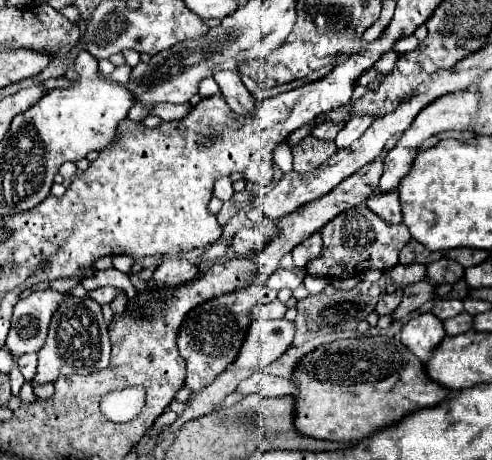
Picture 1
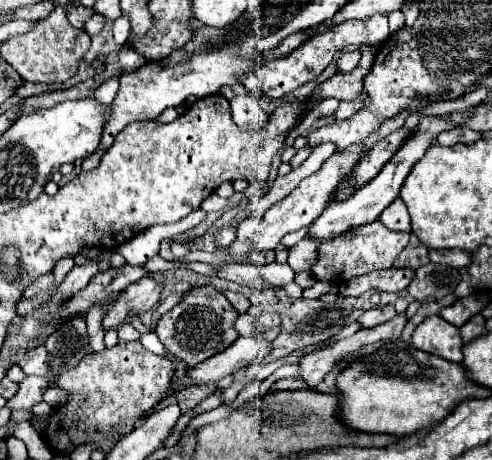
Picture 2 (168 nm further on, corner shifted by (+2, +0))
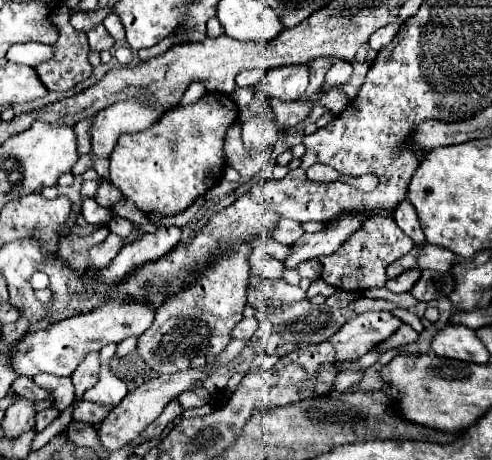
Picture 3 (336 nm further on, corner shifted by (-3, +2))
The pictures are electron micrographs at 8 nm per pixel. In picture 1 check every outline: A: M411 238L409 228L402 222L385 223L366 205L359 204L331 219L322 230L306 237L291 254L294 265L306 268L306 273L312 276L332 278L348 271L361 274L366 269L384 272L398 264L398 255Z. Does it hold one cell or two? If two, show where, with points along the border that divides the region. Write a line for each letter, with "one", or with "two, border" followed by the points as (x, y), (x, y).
A: two, border (320, 231), (322, 241), (320, 255), (311, 260), (306, 267)

